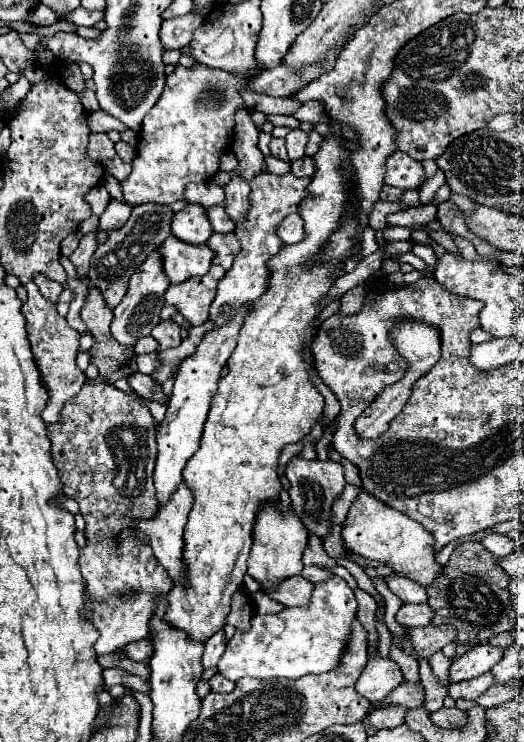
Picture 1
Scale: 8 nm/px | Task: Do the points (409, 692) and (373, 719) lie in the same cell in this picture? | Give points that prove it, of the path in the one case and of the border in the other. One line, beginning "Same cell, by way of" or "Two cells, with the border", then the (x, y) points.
Two cells, with the border (370, 712), (373, 712), (375, 709), (378, 708), (388, 706), (406, 707), (407, 709)

